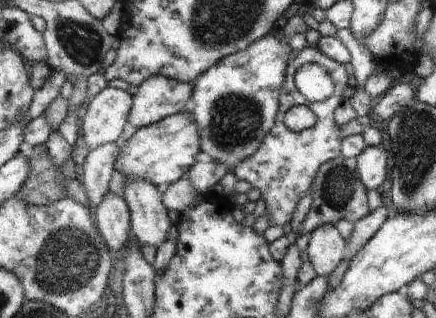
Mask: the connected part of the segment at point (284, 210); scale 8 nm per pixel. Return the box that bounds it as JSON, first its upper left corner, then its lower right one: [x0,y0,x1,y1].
[233,47,347,227]

